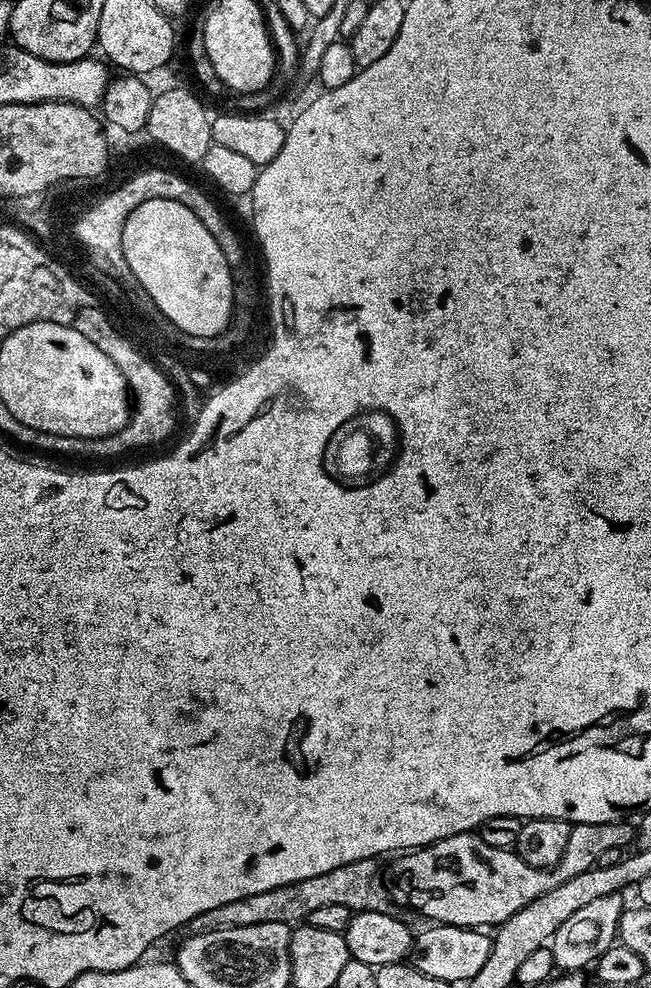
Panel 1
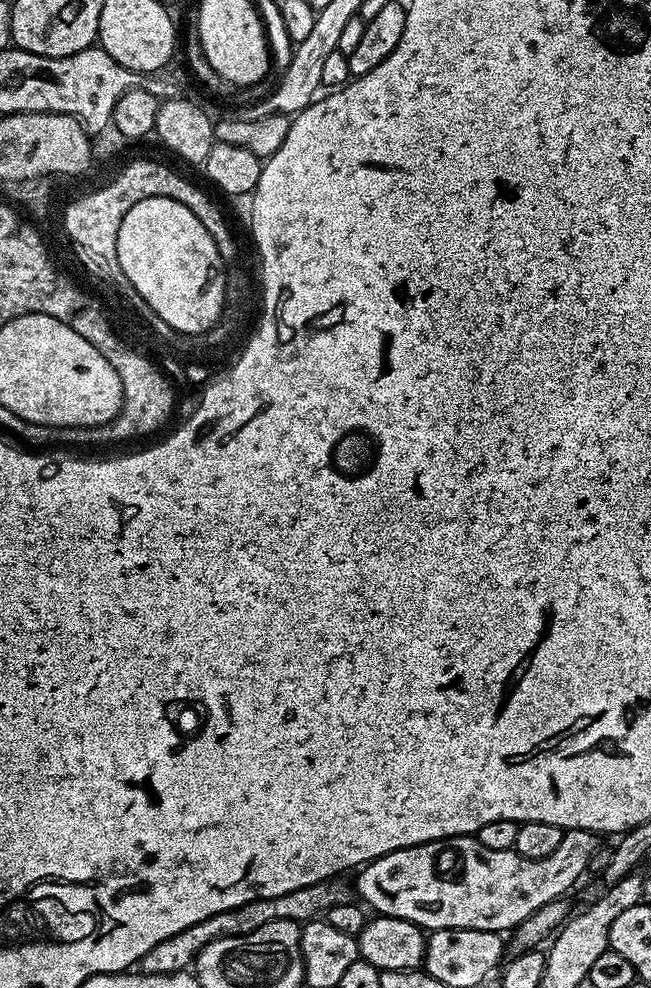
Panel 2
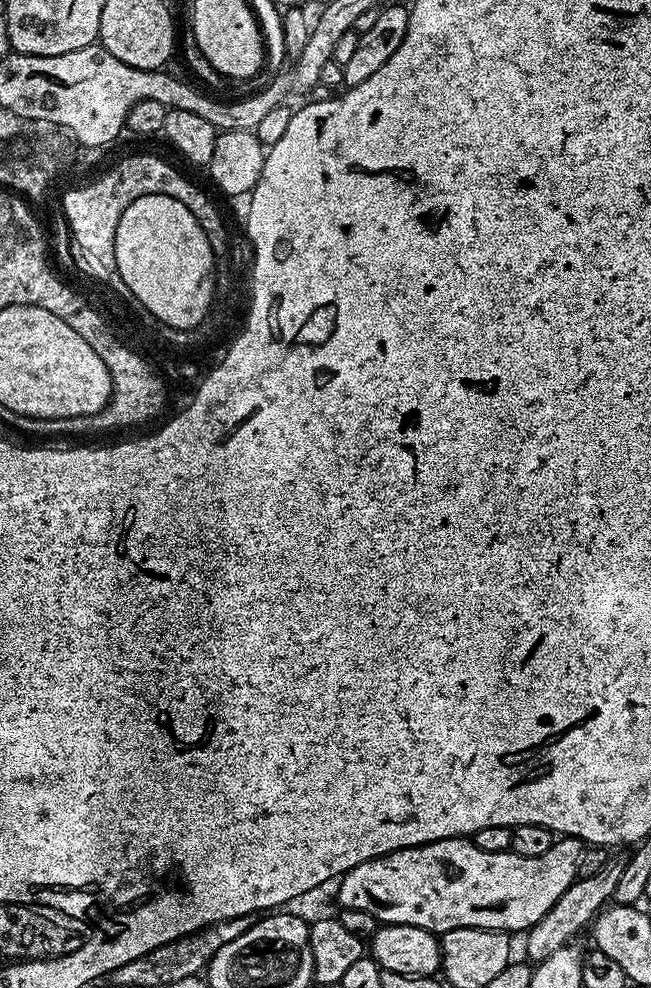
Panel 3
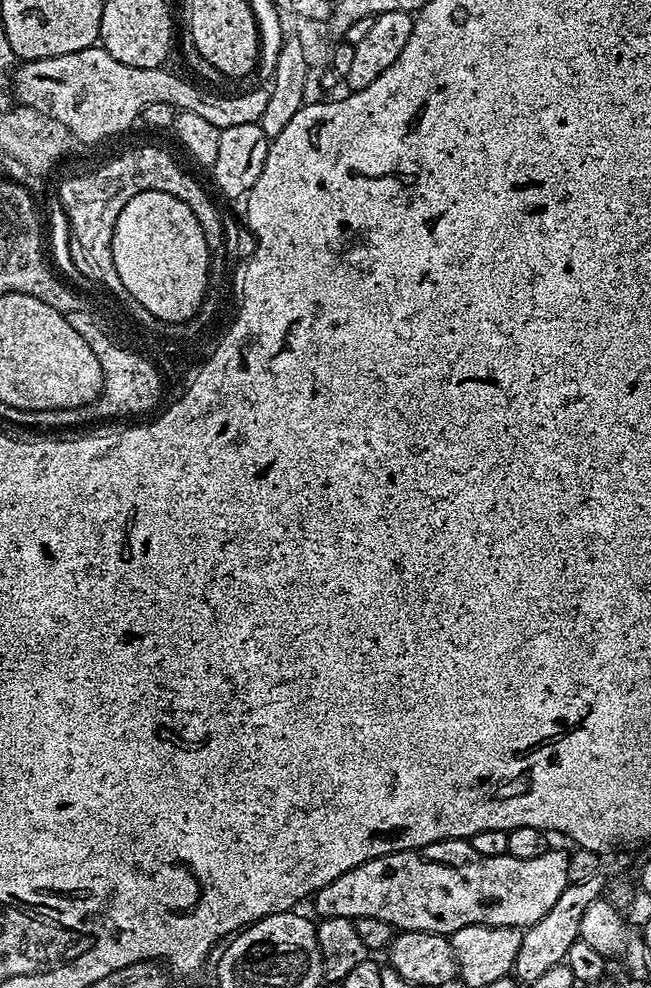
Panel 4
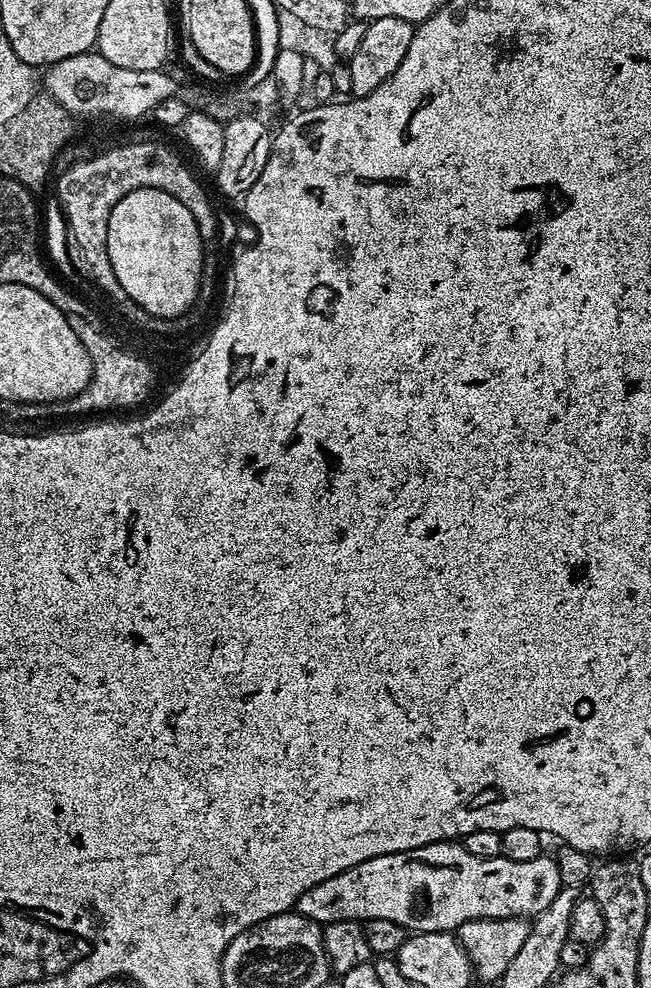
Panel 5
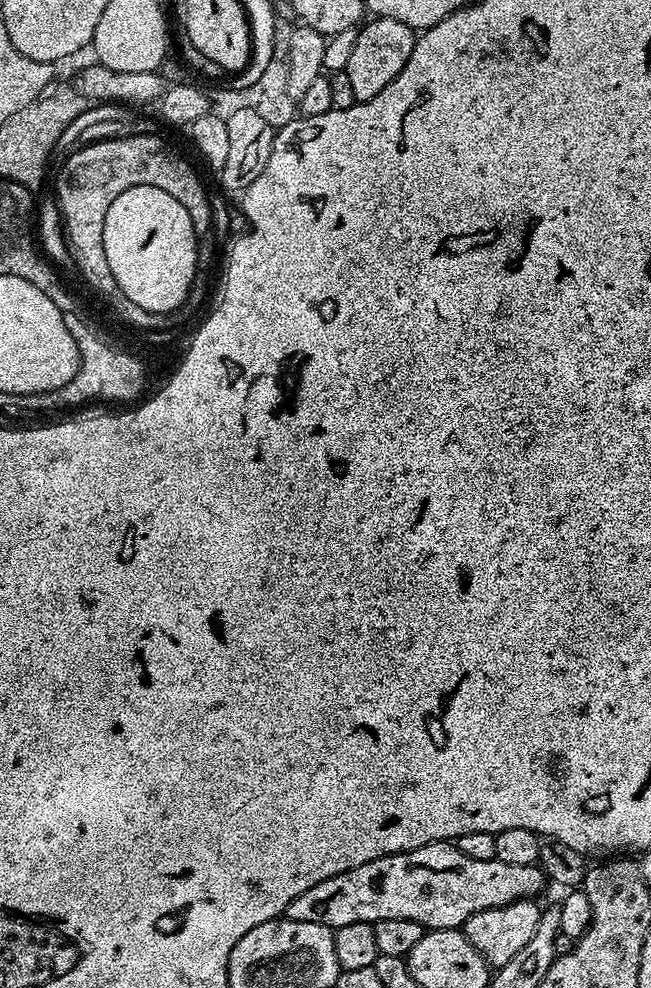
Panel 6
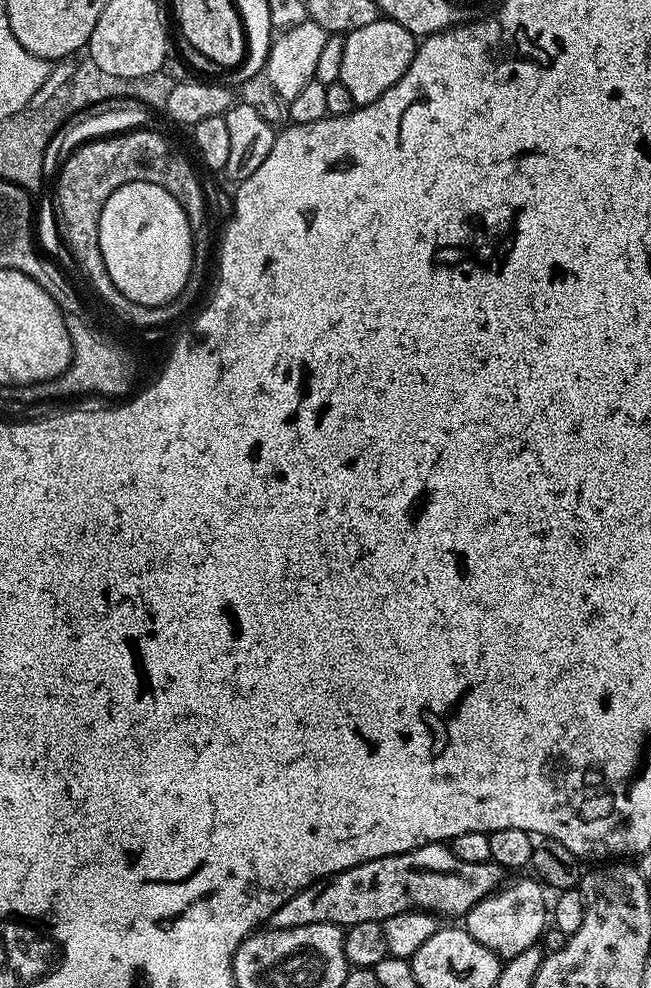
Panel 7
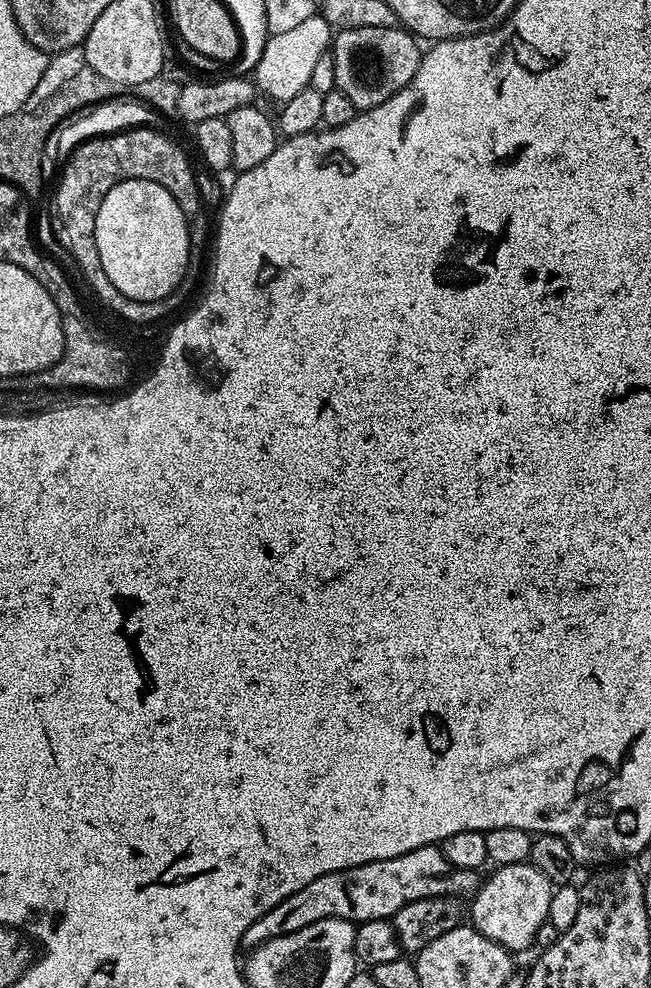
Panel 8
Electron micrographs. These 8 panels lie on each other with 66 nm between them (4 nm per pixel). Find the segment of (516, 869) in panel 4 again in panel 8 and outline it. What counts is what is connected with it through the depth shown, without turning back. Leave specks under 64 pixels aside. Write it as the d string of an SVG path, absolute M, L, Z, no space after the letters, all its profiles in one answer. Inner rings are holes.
M439 847L410 850L410 854L402 854L398 858L375 860L314 878L310 886L302 886L302 890L290 894L290 898L278 902L274 910L262 914L262 918L258 918L258 922L254 922L250 930L246 930L242 944L245 949L251 950L270 938L285 936L294 930L302 930L302 926L310 926L314 922L322 922L335 916L340 920L353 922L387 920L410 902L418 902L431 896L464 898L464 895L467 897L475 893L481 883L481 877L477 873L452 869Z

